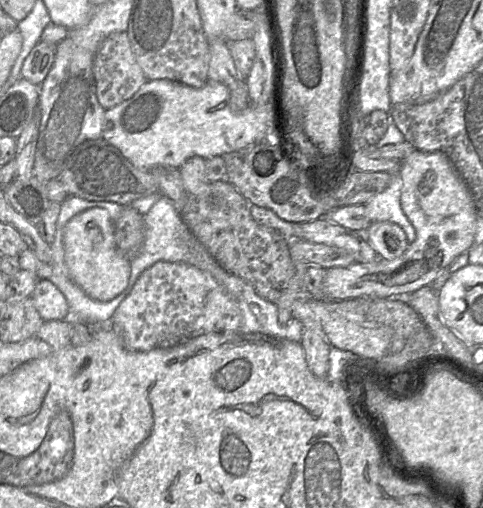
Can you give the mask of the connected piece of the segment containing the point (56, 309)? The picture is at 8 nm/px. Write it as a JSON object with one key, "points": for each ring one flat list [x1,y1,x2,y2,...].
{"points":[[40,279,29,297,44,321,65,320,71,315,65,296,48,279]]}

